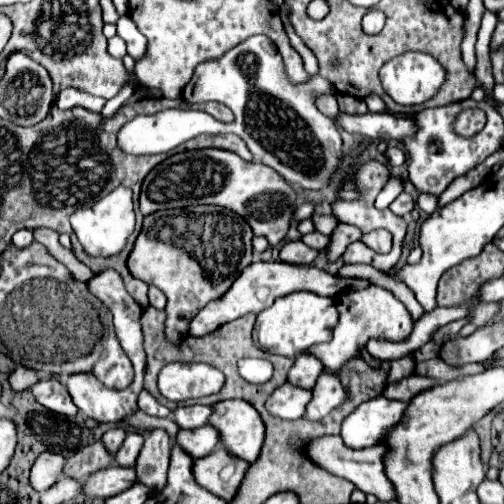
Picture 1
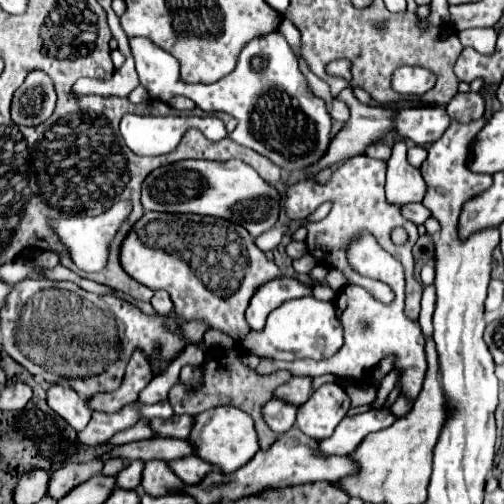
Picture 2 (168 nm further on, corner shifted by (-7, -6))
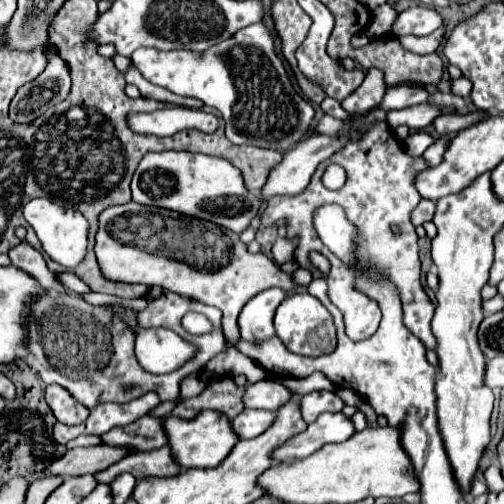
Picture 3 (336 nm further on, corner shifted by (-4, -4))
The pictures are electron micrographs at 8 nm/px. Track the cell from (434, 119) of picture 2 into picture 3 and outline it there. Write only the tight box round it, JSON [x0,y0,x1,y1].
[434,112,488,134]

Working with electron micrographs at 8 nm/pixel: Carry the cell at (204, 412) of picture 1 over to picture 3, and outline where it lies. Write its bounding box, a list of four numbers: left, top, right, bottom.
[100,416,168,452]

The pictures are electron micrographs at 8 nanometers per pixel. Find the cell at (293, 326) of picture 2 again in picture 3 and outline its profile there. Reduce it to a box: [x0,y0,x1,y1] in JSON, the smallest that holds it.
[274,294,336,356]

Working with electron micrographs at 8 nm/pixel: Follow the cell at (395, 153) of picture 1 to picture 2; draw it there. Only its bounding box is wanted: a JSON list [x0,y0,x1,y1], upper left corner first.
[407,146,427,168]

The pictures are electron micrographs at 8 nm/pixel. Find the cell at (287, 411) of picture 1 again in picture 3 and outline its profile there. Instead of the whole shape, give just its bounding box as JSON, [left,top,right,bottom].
[232,410,274,440]

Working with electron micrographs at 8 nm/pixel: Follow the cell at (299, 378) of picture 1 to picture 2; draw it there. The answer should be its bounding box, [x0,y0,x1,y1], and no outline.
[275,376,313,404]

